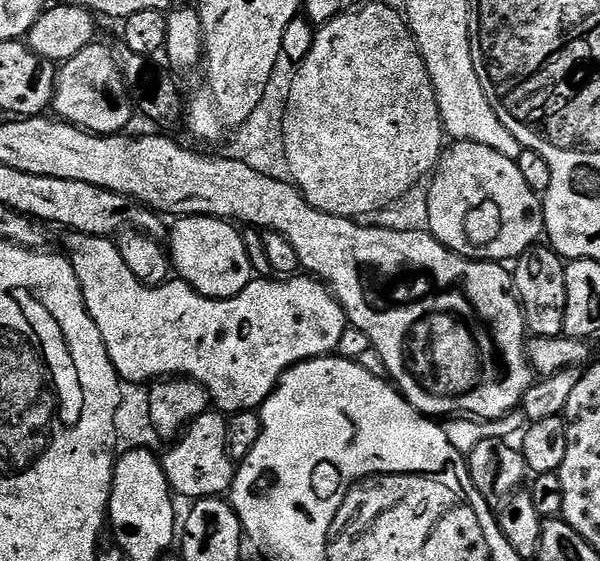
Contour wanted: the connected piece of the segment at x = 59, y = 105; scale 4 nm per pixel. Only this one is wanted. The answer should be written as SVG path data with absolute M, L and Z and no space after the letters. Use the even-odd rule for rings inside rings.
M93 42L78 54L74 54L74 58L63 61L56 73L56 92L52 96L50 108L67 124L73 124L76 128L85 128L97 136L115 136L123 133L127 129L124 127L132 120L132 112L134 116L134 105L128 94L128 88L124 85L124 77L120 74L113 49L103 48L100 42Z

